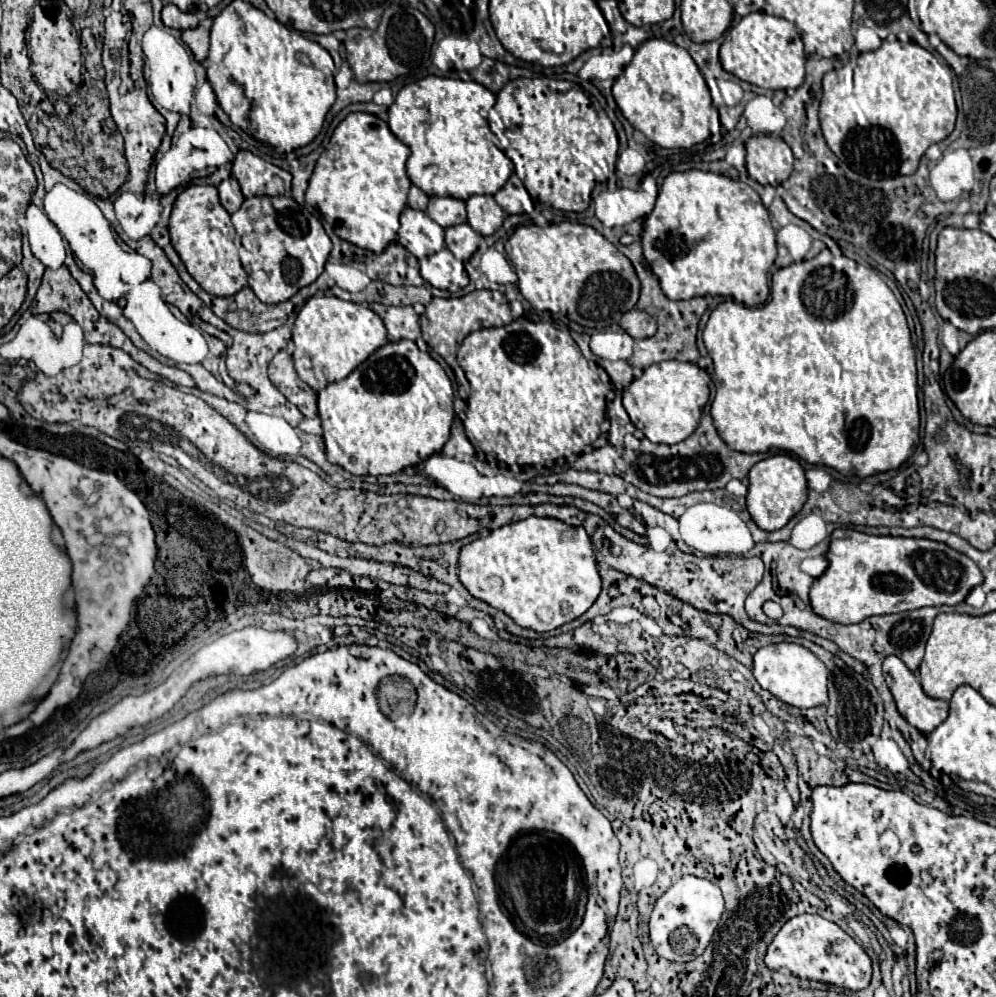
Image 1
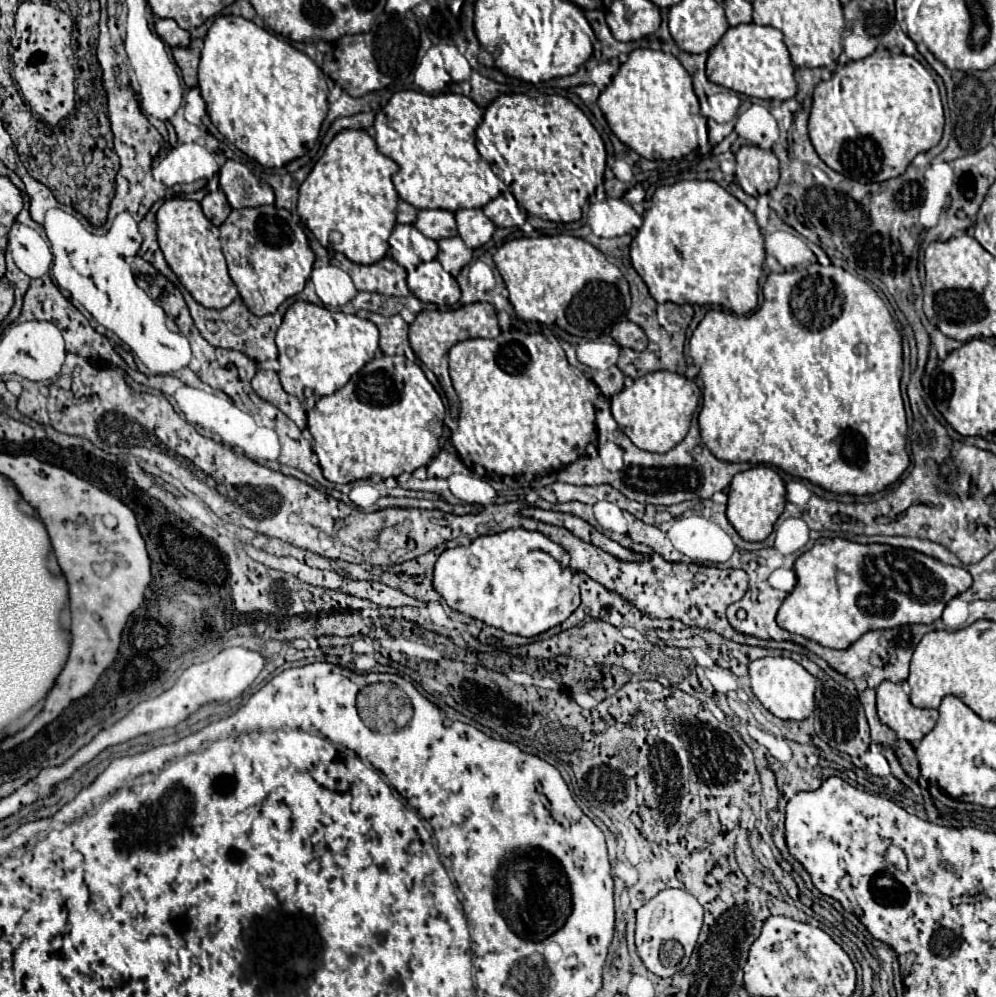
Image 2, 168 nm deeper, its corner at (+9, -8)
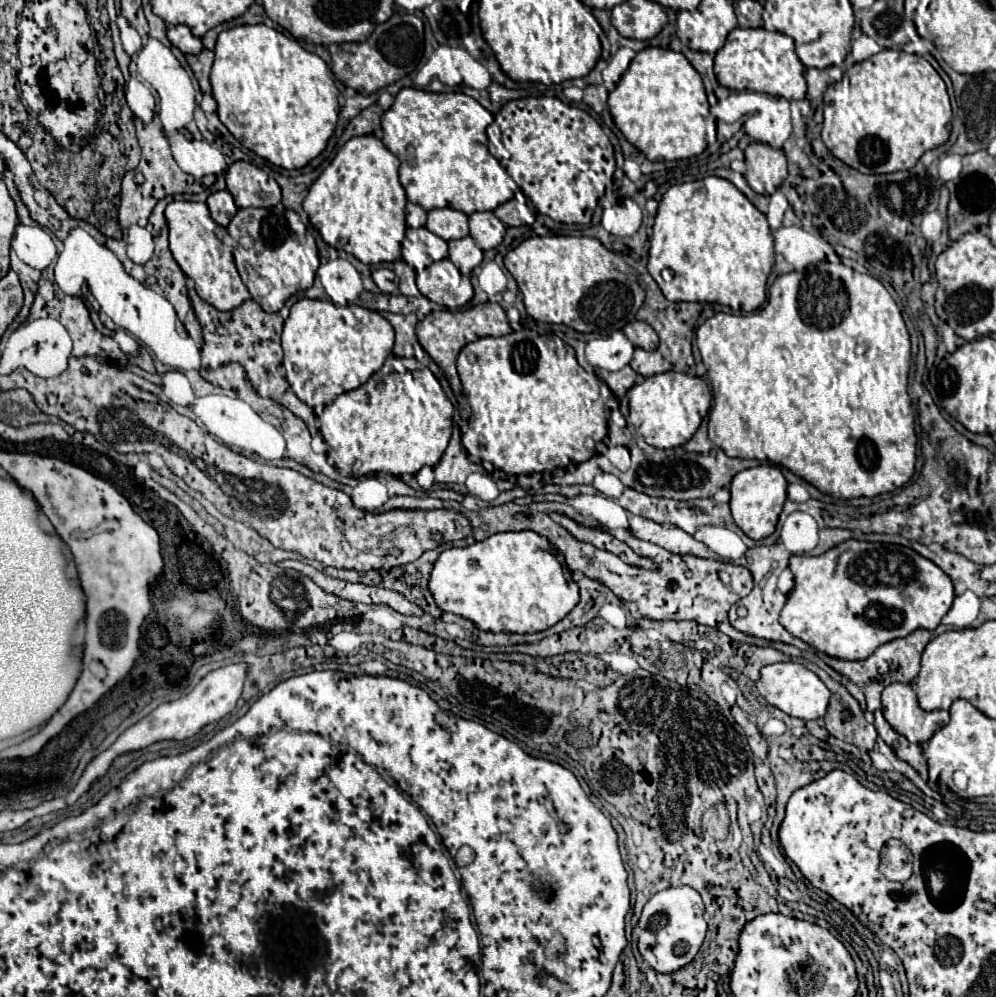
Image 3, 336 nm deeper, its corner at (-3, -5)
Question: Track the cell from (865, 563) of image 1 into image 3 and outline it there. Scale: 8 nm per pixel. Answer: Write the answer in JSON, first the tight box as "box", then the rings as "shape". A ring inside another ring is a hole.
{"box":[779,539,955,661],"shape":[[[847,539],[819,557],[791,555],[789,569],[793,573],[795,585],[787,595],[785,607],[781,609],[779,623],[807,645],[827,653],[829,657],[847,661],[867,659],[879,645],[907,637],[915,629],[933,631],[955,599],[951,579],[947,579],[947,575],[943,575],[943,571],[939,571],[935,563],[923,559],[909,547],[889,543],[867,543]]]}

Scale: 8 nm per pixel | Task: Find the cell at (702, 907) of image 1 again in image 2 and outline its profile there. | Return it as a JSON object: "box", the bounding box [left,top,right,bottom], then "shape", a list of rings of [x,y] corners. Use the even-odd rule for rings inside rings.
{"box":[635,888,703,978],"shape":[[[681,888],[661,890],[655,898],[651,898],[645,906],[637,910],[635,944],[643,964],[661,978],[669,978],[675,972],[683,970],[697,944],[701,926],[703,926],[703,908],[693,894]]]}

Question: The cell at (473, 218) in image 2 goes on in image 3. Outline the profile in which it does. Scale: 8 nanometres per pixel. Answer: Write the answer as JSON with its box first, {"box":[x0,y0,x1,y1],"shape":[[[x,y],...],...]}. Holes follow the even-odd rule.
{"box":[469,213,505,249],"shape":[[[471,213],[469,215],[469,235],[483,249],[493,249],[503,241],[505,225],[495,217],[495,213]]]}

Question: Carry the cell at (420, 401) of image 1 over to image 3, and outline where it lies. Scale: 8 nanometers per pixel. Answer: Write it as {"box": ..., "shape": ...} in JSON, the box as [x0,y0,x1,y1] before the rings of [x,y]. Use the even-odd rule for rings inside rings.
{"box":[319,357,453,477],"shape":[[[387,357],[383,367],[355,391],[339,395],[331,405],[323,409],[319,417],[319,431],[327,443],[329,461],[349,477],[363,477],[371,473],[391,473],[401,477],[405,473],[415,475],[421,467],[435,467],[447,449],[453,429],[453,405],[445,397],[435,375],[415,363],[415,359]]]}

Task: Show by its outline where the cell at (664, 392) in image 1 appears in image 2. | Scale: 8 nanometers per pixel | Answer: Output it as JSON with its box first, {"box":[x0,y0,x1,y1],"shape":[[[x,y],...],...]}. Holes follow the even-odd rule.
{"box":[611,370,701,454],"shape":[[[661,370],[637,378],[633,386],[623,388],[619,394],[615,394],[615,398],[611,398],[611,412],[619,428],[637,448],[665,454],[687,436],[693,412],[699,406],[699,398],[701,390],[693,380],[675,372]]]}

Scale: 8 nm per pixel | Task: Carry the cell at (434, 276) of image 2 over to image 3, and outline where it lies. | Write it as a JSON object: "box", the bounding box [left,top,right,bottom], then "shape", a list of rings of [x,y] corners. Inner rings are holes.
{"box":[417,259,473,309],"shape":[[[441,259],[439,263],[433,263],[421,271],[417,277],[417,287],[427,299],[449,309],[463,307],[473,297],[469,277],[463,277],[449,259]]]}

